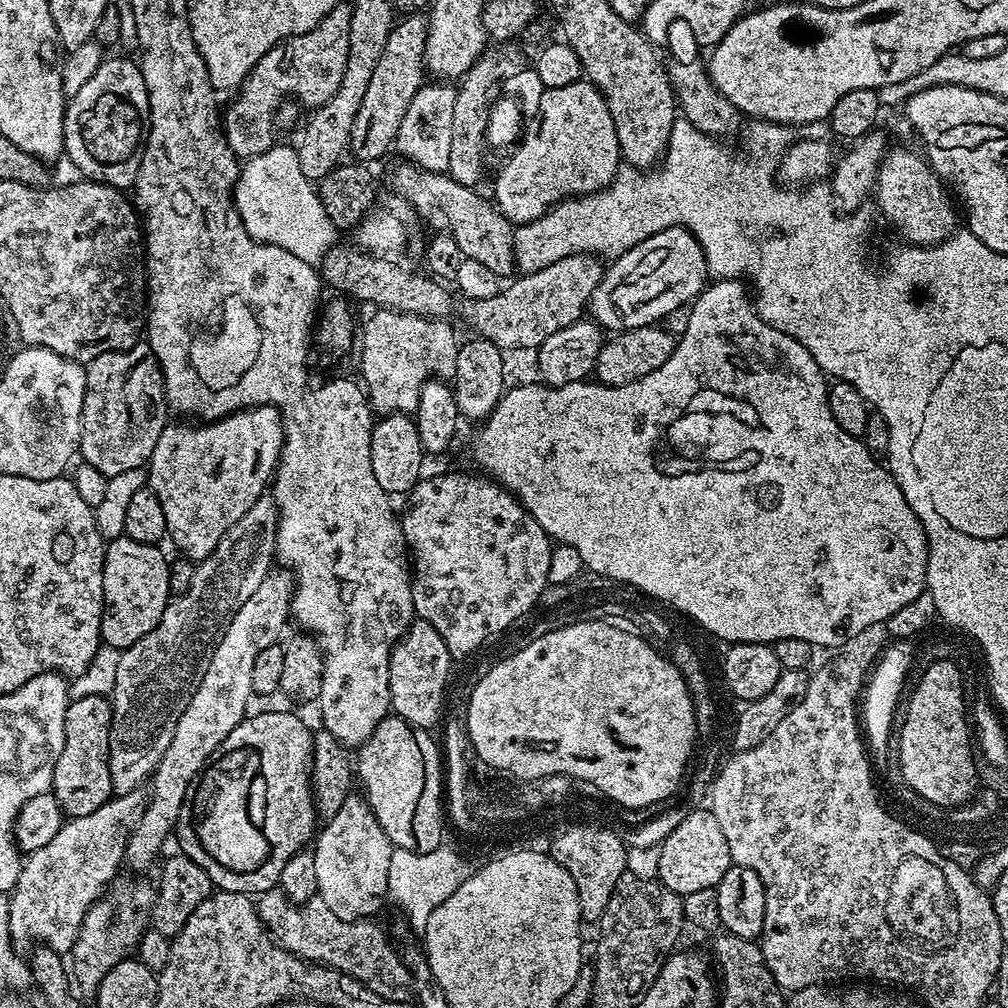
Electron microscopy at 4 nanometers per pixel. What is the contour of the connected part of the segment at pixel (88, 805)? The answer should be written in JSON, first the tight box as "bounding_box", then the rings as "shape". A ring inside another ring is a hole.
{"bounding_box":[51,694,114,817],"shape":[[[81,694],[73,699],[64,719],[64,745],[54,766],[51,793],[56,796],[65,817],[94,814],[98,806],[111,800],[114,793],[110,782],[108,747],[112,725],[112,702],[107,695]]]}

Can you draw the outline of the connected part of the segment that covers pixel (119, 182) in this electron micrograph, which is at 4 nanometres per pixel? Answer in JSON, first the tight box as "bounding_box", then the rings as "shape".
{"bounding_box":[64,58,151,190],"shape":[[[132,58],[105,59],[94,78],[78,90],[64,109],[64,152],[87,179],[128,190],[135,185],[138,166],[151,125],[150,98],[139,63]]]}

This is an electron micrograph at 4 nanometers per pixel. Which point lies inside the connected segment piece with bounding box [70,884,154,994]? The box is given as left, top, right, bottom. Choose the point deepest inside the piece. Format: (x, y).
(103, 942)

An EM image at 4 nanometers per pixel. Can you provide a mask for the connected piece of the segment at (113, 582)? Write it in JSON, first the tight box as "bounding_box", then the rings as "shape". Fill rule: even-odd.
{"bounding_box":[100,535,170,650],"shape":[[[126,535],[107,545],[104,554],[104,628],[100,631],[101,641],[106,642],[107,647],[123,650],[130,647],[133,640],[141,640],[150,630],[154,630],[155,624],[160,620],[160,614],[170,599],[168,590],[169,561],[164,561],[159,547],[142,542],[134,542]]]}

